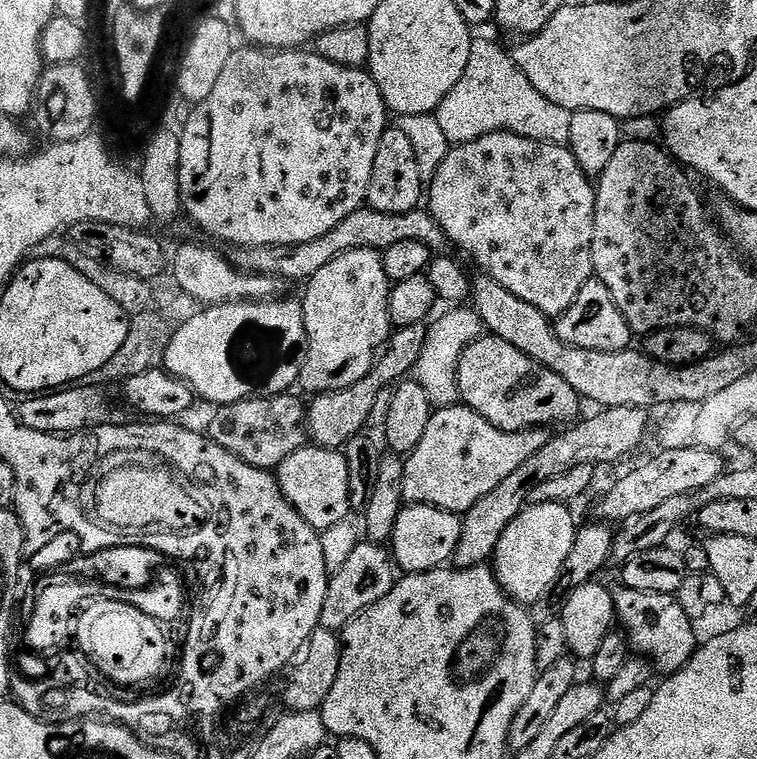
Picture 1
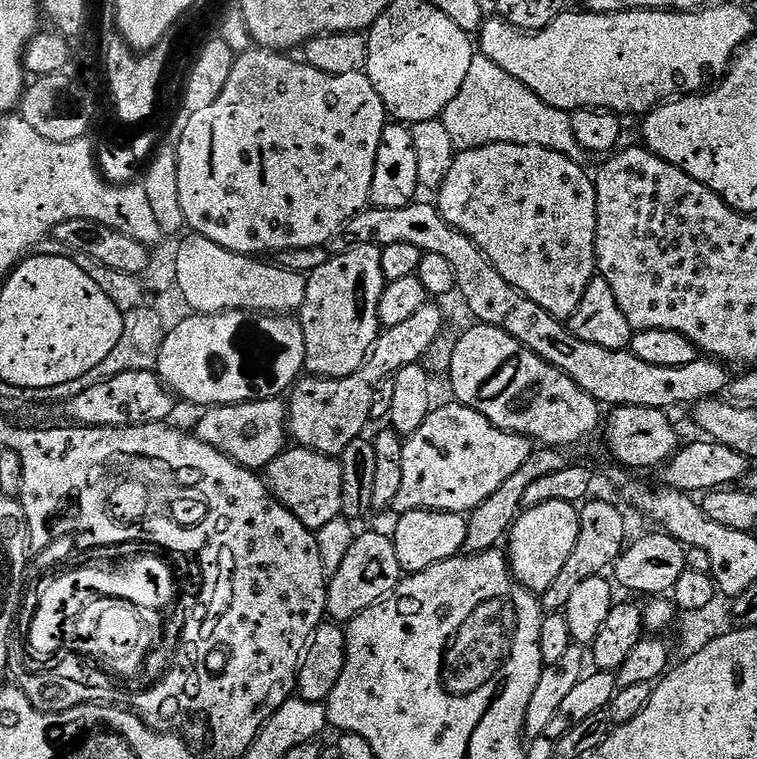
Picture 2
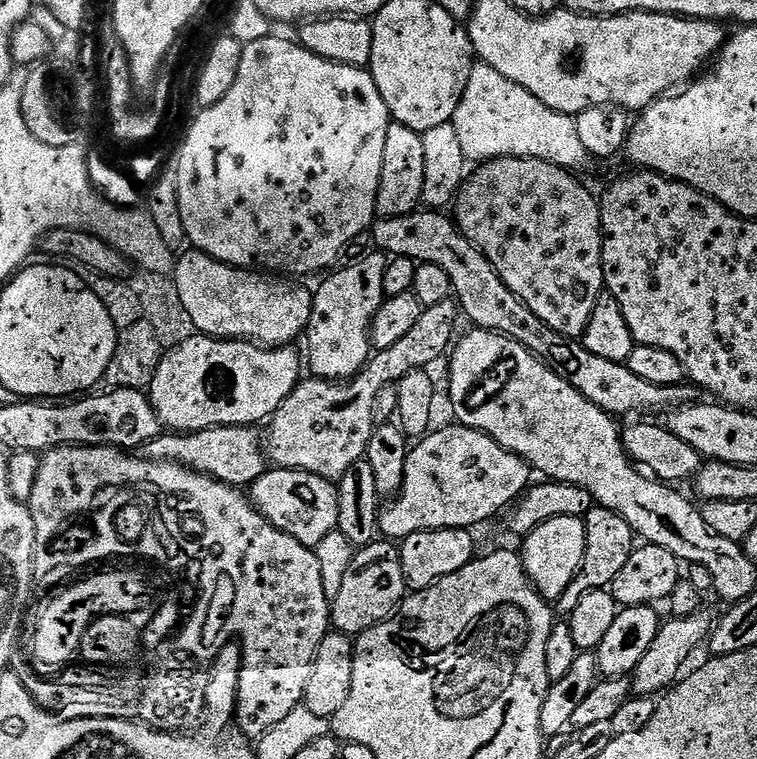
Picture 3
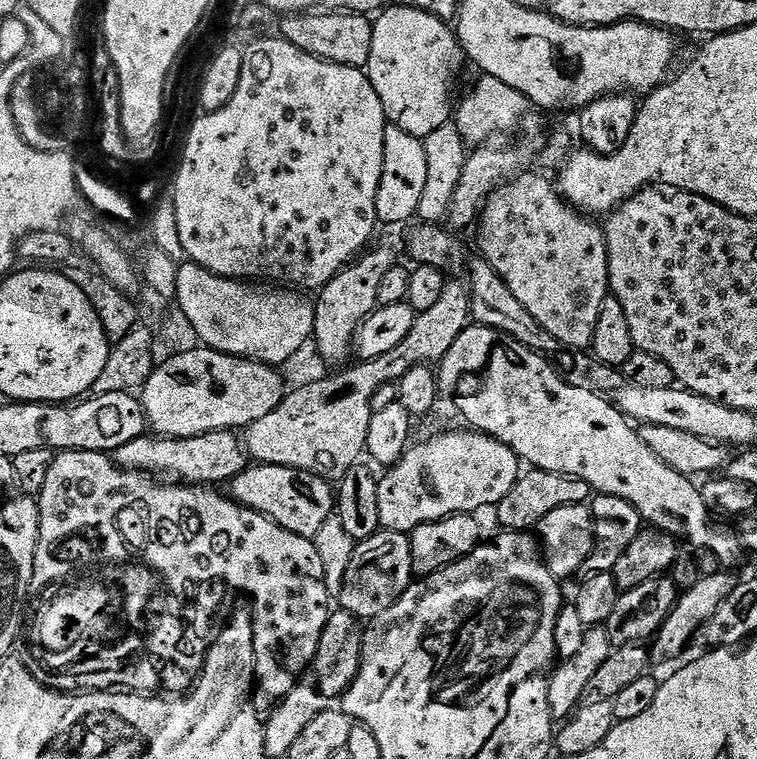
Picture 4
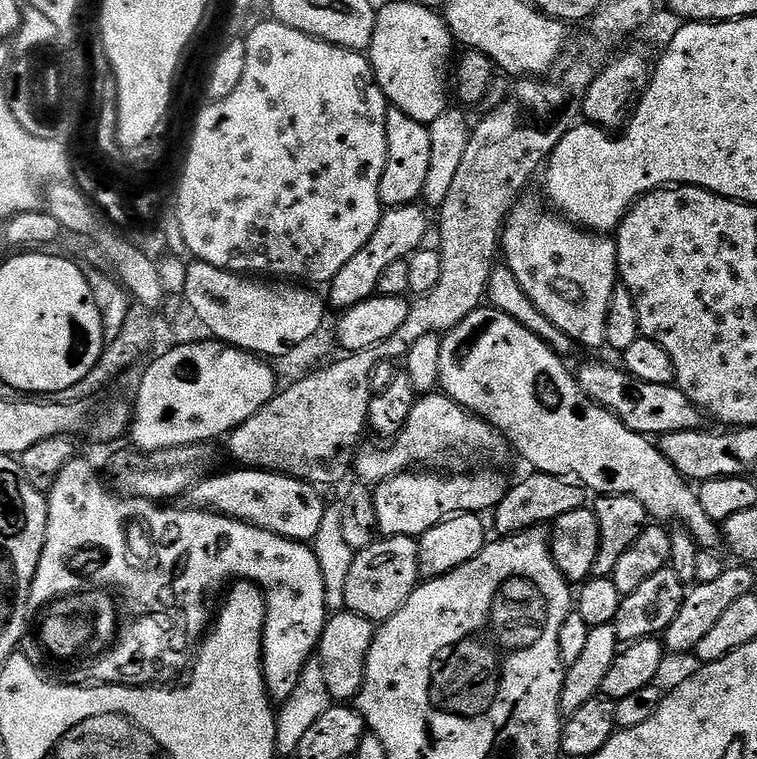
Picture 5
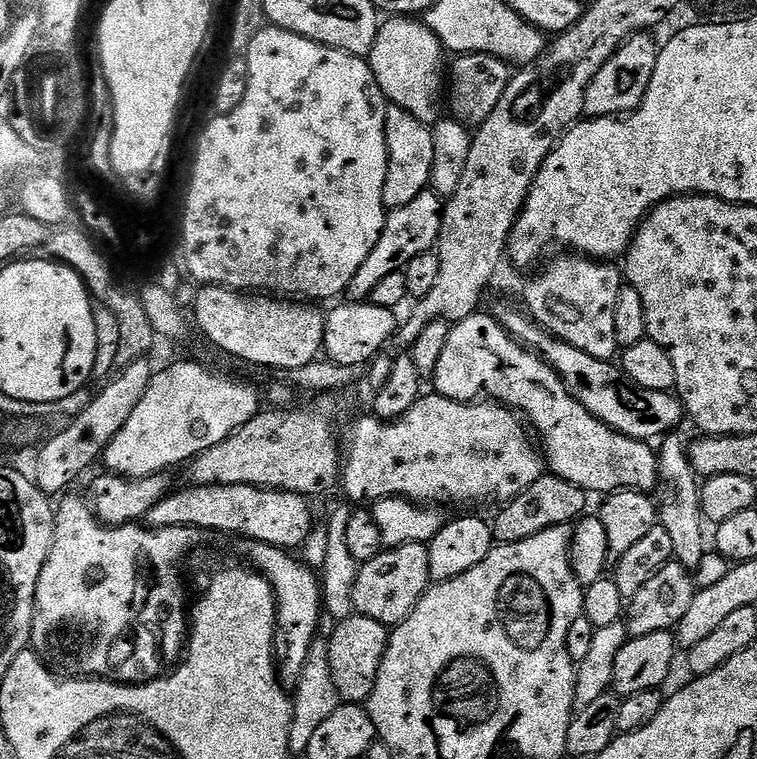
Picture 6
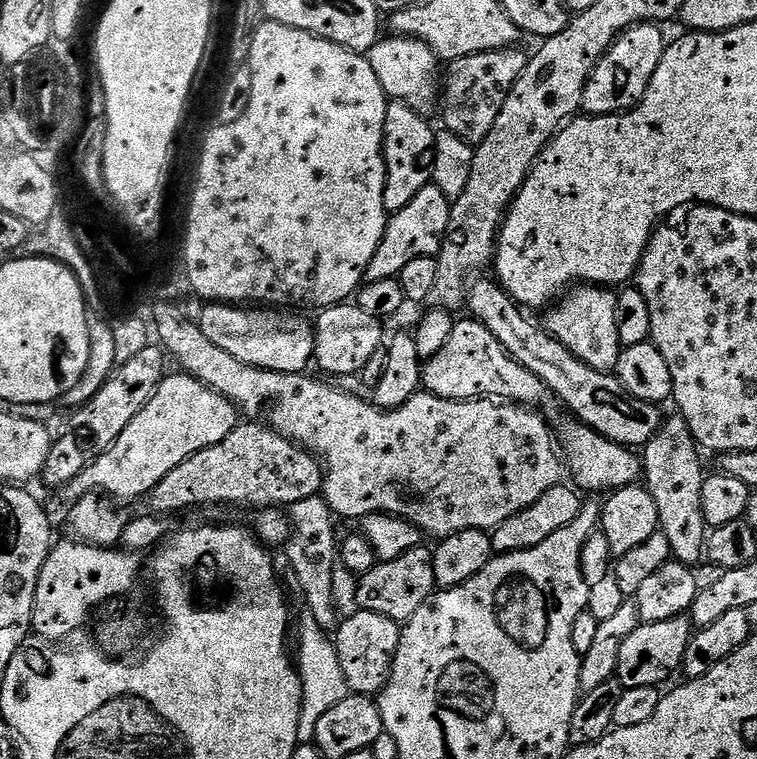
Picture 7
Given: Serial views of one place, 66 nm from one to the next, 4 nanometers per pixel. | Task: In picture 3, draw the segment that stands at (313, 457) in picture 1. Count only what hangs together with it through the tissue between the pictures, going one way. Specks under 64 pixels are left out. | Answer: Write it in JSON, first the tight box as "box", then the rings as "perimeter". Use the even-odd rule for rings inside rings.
{"box":[250,467,340,549],"perimeter":[[[269,467],[250,485],[250,499],[257,510],[275,528],[298,538],[310,549],[315,549],[322,538],[326,538],[326,534],[337,531],[340,523],[339,497],[337,485],[333,481],[317,472],[303,472],[300,468]]]}

